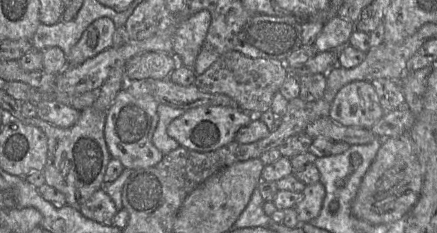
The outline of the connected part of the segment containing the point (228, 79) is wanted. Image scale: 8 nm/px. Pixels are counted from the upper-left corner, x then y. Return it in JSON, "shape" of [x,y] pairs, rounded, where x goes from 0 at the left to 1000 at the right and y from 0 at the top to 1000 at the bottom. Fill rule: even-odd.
{"shape":[[[529,215],[503,232],[497,258],[462,318],[451,322],[444,361],[462,391],[513,403],[535,425],[547,468],[570,485],[602,485],[620,472],[625,412],[664,318],[652,266],[625,249],[595,249]]]}

